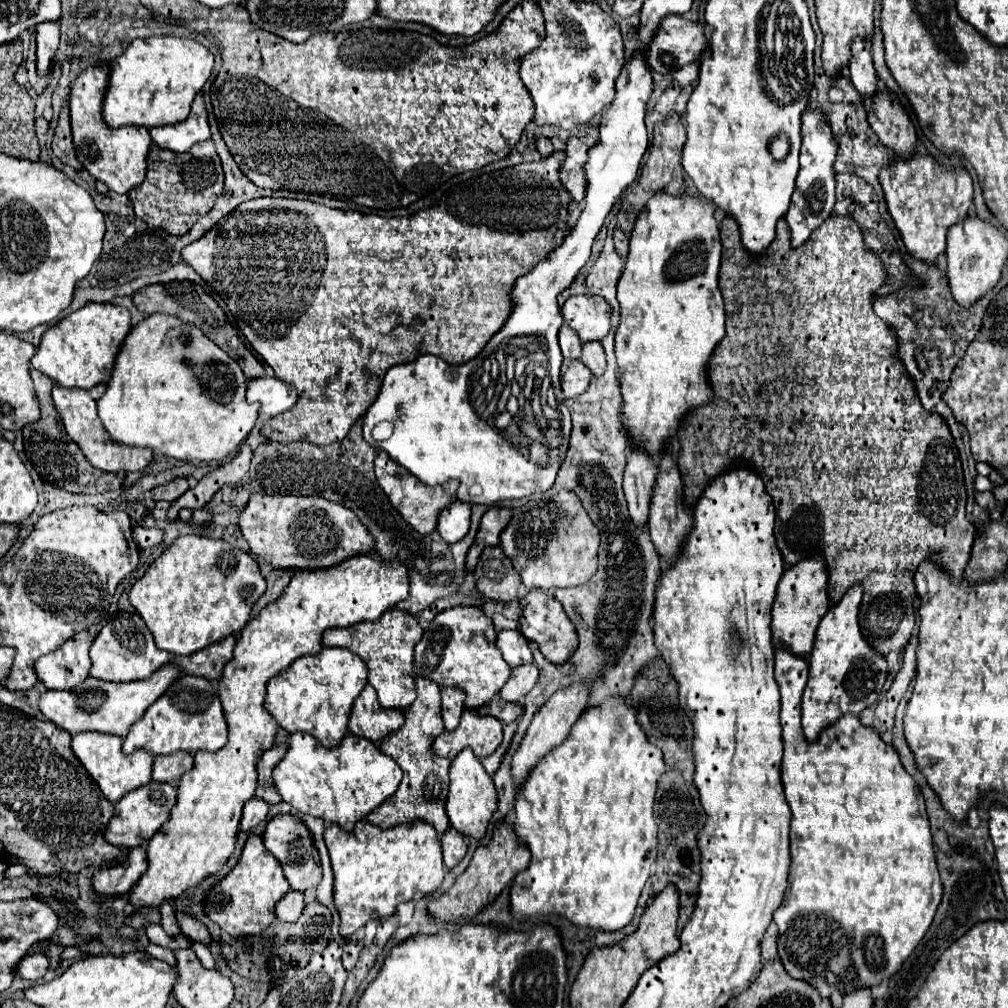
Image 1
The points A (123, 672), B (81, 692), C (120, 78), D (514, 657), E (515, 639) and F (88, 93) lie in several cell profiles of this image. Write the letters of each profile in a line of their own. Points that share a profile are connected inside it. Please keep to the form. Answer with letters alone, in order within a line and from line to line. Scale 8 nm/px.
A
B
C
D E
F

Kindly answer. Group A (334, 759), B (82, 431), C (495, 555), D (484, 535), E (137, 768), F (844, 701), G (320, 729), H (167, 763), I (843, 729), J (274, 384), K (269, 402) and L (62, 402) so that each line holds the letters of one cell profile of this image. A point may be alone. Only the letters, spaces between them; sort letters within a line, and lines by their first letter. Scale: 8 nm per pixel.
A
B L
C
D
E
F
G
H
I
J K

